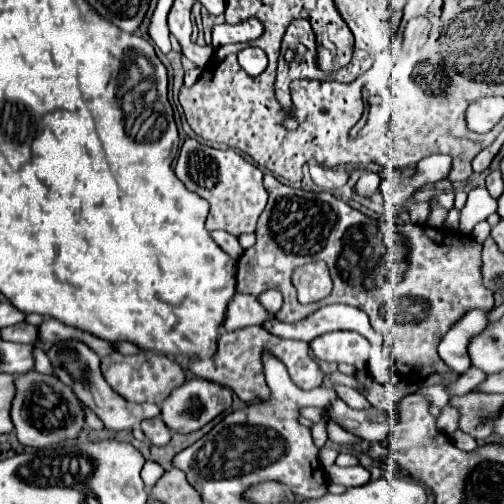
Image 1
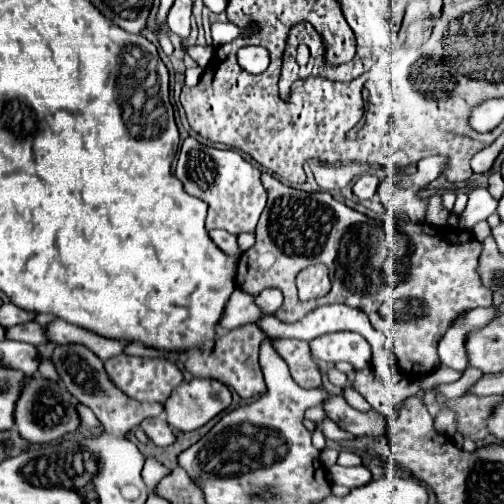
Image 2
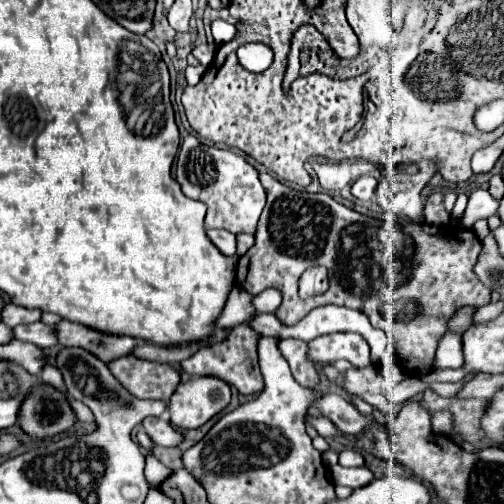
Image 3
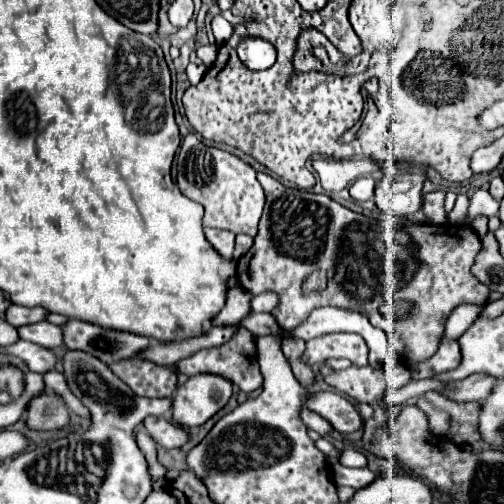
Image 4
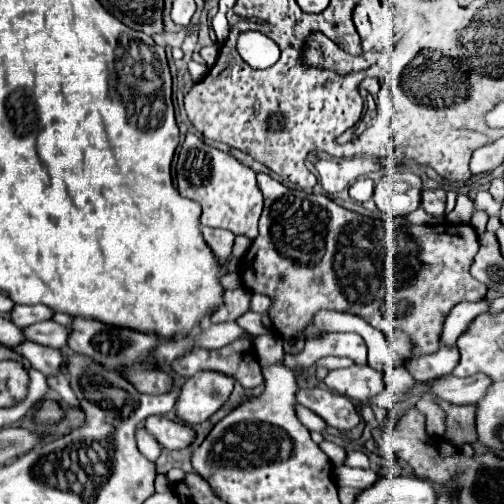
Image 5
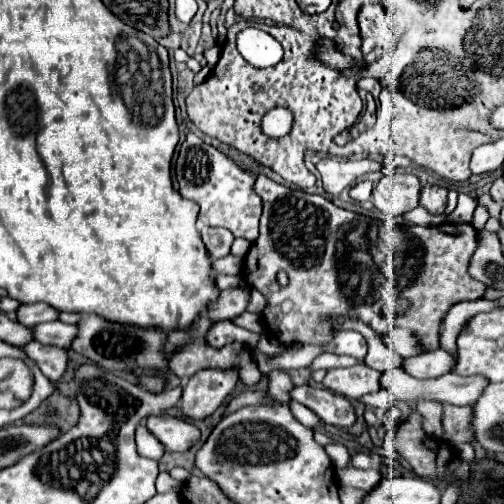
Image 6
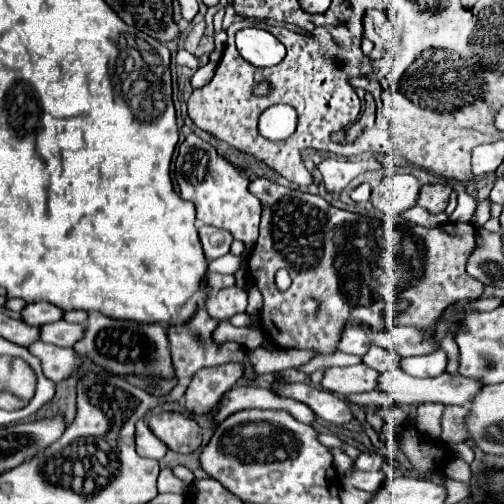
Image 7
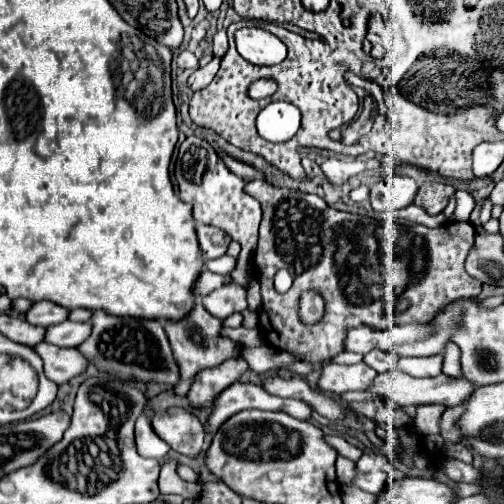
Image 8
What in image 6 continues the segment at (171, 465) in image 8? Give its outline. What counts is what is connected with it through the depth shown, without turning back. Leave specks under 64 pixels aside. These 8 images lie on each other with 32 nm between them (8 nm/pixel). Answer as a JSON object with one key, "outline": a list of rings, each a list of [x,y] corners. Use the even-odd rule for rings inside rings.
{"outline":[[[160,472],[158,480],[156,480],[156,490],[158,492],[182,492],[182,486],[184,486],[184,482],[174,480],[168,472]]]}

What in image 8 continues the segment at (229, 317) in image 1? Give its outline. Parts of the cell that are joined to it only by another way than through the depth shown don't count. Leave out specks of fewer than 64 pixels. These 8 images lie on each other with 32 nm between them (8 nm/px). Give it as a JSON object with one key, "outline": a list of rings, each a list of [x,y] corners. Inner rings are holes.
{"outline":[[[228,282],[228,284],[216,288],[214,292],[206,294],[202,298],[202,304],[212,316],[216,316],[220,320],[228,318],[234,312],[244,312],[248,308],[246,290],[244,290],[244,286],[240,286],[236,282]]]}

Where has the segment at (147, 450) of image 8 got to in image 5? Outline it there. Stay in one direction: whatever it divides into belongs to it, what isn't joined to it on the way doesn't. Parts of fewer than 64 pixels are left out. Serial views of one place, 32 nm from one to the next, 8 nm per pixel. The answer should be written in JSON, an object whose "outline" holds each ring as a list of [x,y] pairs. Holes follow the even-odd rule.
{"outline":[[[140,426],[136,430],[136,443],[138,450],[148,458],[148,460],[158,460],[160,452],[162,452],[162,446],[158,444],[158,440],[154,440],[152,434],[146,432],[144,426]]]}

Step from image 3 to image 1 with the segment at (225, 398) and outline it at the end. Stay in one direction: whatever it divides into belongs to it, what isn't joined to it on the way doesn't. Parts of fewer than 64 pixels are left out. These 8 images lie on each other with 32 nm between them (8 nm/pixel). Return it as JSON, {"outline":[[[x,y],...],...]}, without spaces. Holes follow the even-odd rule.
{"outline":[[[192,378],[172,390],[172,394],[160,404],[162,408],[162,420],[166,420],[168,428],[180,434],[190,434],[194,430],[200,430],[204,424],[214,420],[218,414],[228,410],[232,406],[232,392],[216,382],[202,380],[202,378]]]}

